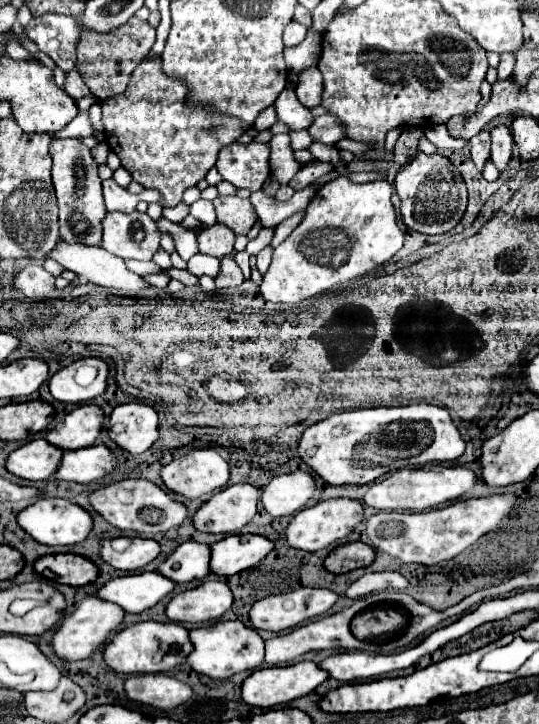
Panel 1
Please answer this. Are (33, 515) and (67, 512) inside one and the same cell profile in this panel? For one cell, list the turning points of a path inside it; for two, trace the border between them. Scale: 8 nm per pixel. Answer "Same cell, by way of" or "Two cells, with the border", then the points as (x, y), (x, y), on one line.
Same cell, by way of (53, 521)

